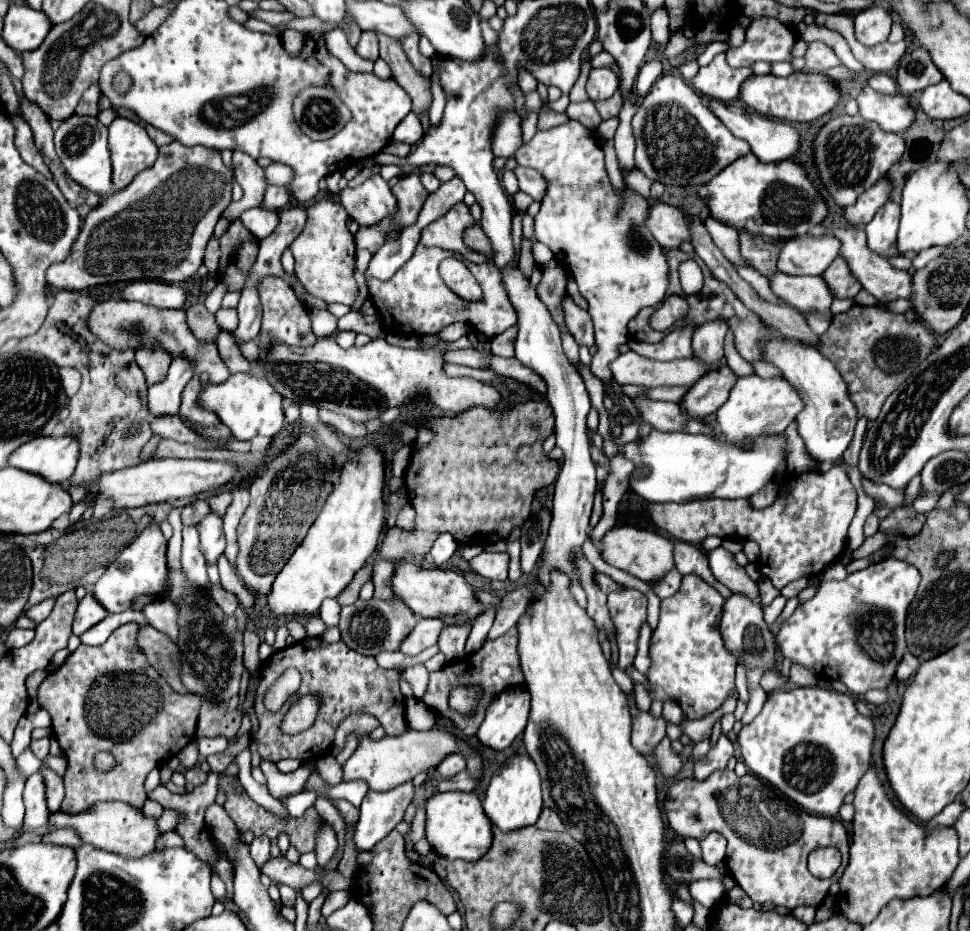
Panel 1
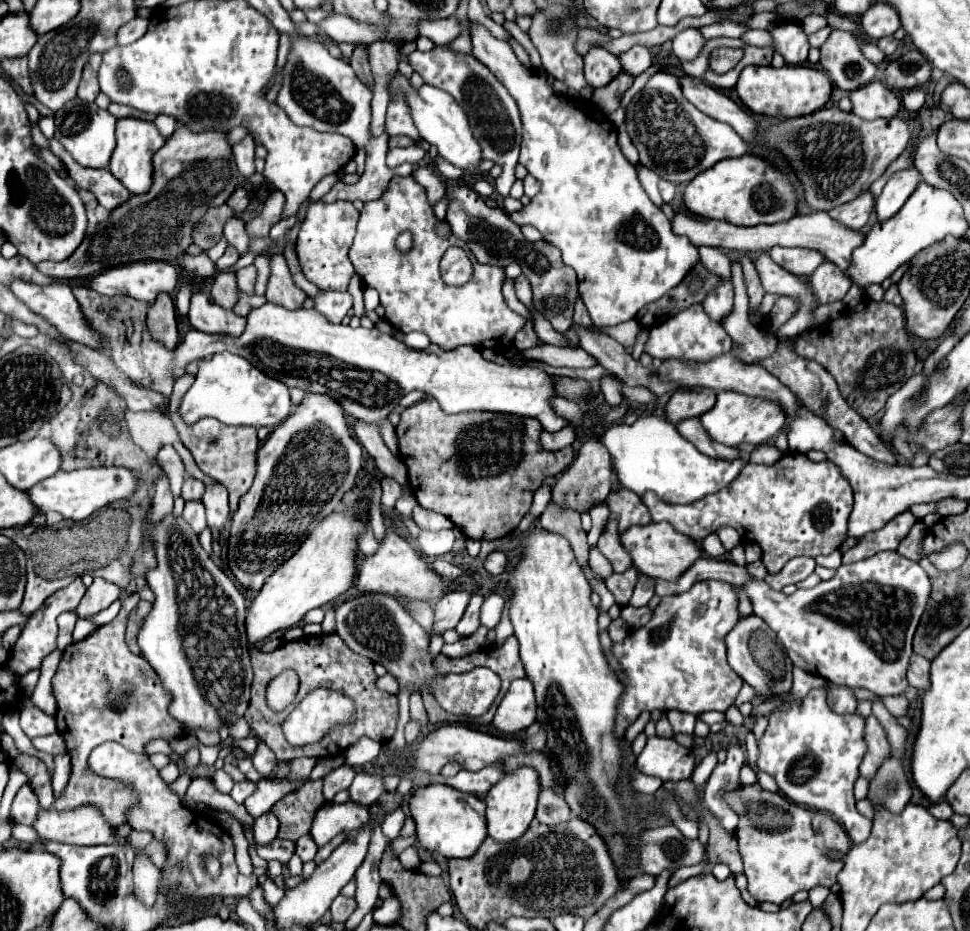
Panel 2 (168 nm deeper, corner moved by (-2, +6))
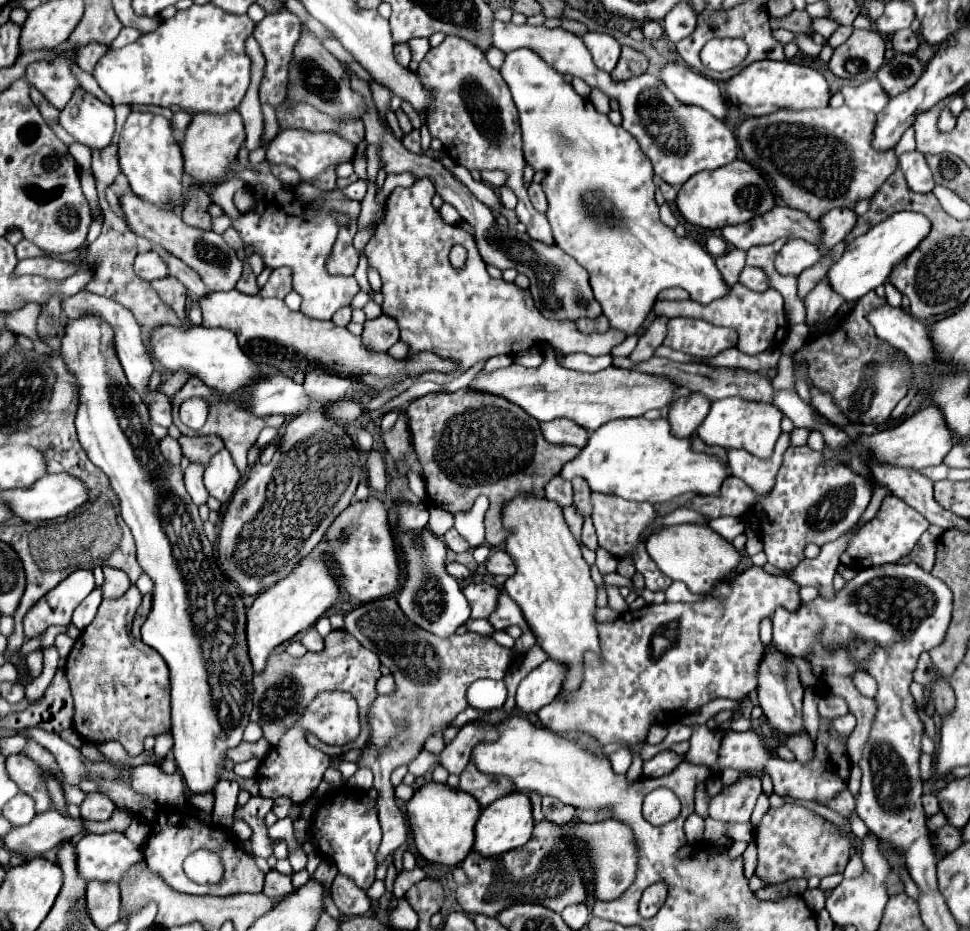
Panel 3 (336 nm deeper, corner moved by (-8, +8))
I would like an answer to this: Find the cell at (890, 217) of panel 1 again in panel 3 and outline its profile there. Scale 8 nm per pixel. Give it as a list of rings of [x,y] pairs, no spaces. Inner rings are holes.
[[[907,152],[899,158],[899,168],[903,170],[903,176],[907,180],[907,188],[911,192],[927,194],[933,190],[933,174],[925,162],[925,156],[921,152]]]

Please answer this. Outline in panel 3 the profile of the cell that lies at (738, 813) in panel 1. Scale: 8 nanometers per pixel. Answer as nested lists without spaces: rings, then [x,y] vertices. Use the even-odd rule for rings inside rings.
[[[783,804],[779,808],[769,808],[755,826],[753,834],[759,854],[755,874],[765,882],[765,886],[797,878],[809,880],[811,876],[825,878],[831,874],[843,874],[851,858],[851,842],[847,842],[847,838],[843,838],[831,822],[803,806]]]

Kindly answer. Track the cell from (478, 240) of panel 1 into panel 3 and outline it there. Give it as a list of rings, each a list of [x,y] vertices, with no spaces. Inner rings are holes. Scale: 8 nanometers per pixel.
[[[347,70],[347,74],[351,76],[353,90],[357,90],[357,92],[361,92],[365,96],[365,102],[367,102],[367,112],[363,114],[365,138],[369,140],[369,144],[381,144],[381,168],[385,168],[389,174],[391,172],[395,172],[395,174],[413,172],[417,178],[429,178],[435,184],[435,190],[443,198],[443,202],[451,204],[461,214],[463,222],[467,222],[475,230],[475,244],[477,244],[477,250],[479,250],[483,262],[491,264],[491,266],[497,266],[501,270],[515,268],[517,272],[525,274],[531,280],[529,292],[531,292],[531,296],[533,296],[533,300],[537,304],[537,310],[545,318],[577,320],[577,318],[583,318],[583,316],[585,318],[597,318],[601,314],[601,306],[593,298],[593,292],[591,292],[591,286],[589,286],[589,276],[587,276],[585,268],[581,268],[577,264],[577,260],[573,260],[557,244],[539,244],[539,240],[529,240],[529,236],[519,234],[515,228],[499,226],[493,212],[491,212],[491,208],[481,204],[469,192],[469,188],[461,180],[457,180],[439,160],[433,160],[433,158],[423,156],[423,154],[407,152],[403,148],[403,144],[393,138],[391,128],[381,124],[377,108],[373,106],[373,100],[371,100],[369,84],[355,78],[349,70]]]

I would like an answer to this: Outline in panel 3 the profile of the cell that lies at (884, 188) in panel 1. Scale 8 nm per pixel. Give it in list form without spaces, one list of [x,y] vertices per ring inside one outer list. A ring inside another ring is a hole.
[[[833,208],[825,216],[821,216],[819,222],[823,226],[823,238],[825,238],[823,244],[827,250],[831,250],[853,230],[853,224],[857,222],[857,214],[849,208]]]

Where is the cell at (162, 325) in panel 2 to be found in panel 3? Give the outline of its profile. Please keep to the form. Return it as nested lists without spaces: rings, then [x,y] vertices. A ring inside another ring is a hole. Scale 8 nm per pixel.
[[[167,276],[163,280],[153,280],[151,286],[161,296],[161,300],[165,304],[169,304],[169,308],[173,308],[177,312],[177,316],[183,320],[185,318],[187,288],[177,278],[173,278],[173,276]]]

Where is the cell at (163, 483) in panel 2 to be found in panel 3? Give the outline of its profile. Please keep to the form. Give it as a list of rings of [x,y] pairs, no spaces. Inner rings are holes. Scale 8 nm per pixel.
[[[165,436],[161,442],[161,454],[165,456],[165,460],[169,460],[169,464],[181,464],[181,458],[183,458],[183,452],[179,448],[179,442],[173,440],[171,436]]]

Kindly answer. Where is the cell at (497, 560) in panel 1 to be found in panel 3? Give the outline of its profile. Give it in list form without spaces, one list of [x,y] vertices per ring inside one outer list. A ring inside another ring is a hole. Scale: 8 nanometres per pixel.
[[[495,550],[495,552],[489,556],[489,560],[485,562],[485,568],[487,568],[487,572],[493,574],[493,576],[497,576],[497,574],[513,576],[513,574],[515,574],[515,566],[513,566],[509,554],[503,552],[503,550]]]

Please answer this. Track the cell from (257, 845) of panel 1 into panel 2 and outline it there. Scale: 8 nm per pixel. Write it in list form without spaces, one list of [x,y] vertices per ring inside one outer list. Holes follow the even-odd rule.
[[[265,812],[261,814],[257,820],[255,820],[255,826],[253,826],[253,836],[259,844],[267,844],[271,840],[275,840],[277,836],[277,830],[279,830],[279,820],[273,812]]]

